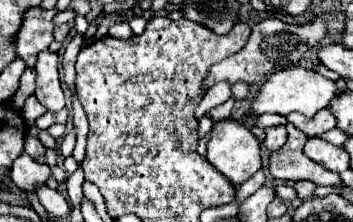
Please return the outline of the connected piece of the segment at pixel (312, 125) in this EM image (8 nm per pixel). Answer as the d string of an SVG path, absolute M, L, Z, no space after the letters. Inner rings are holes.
M330 109L318 111L312 119L302 119L298 113L290 113L288 115L288 121L294 123L300 131L304 131L308 137L326 133L326 131L330 131L336 125L336 119L332 117L332 111Z

